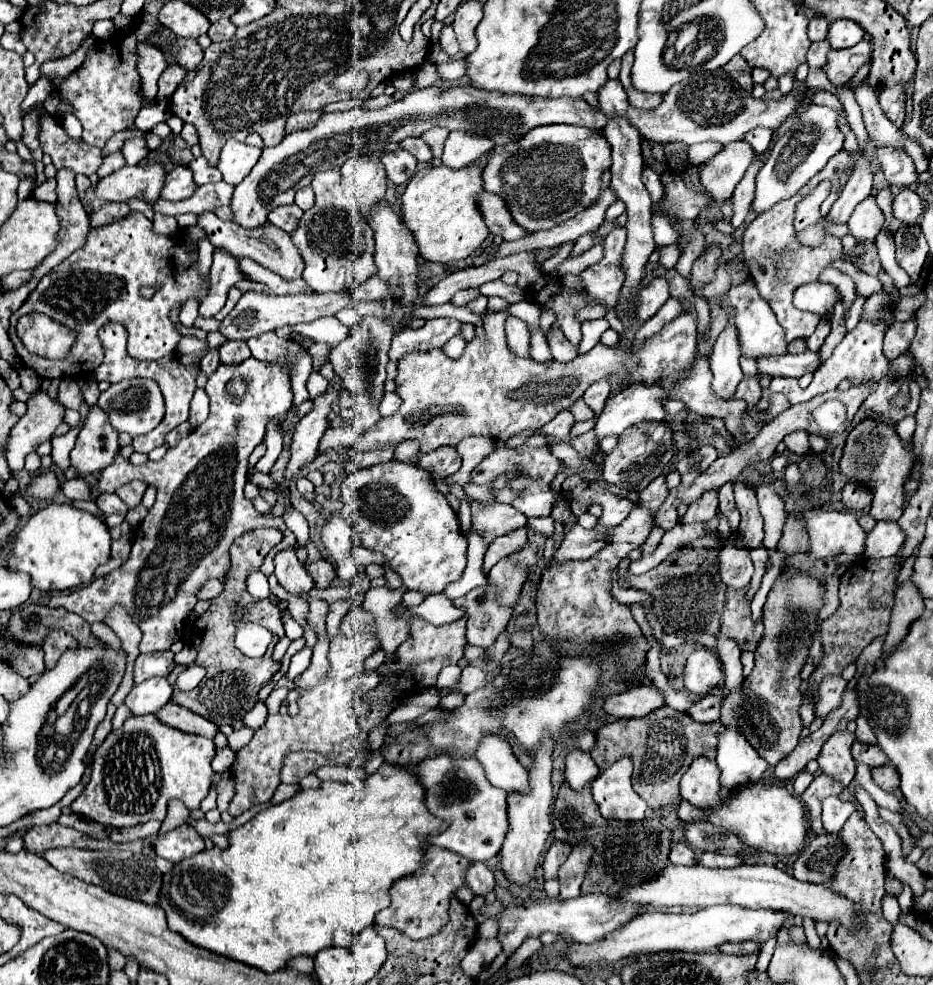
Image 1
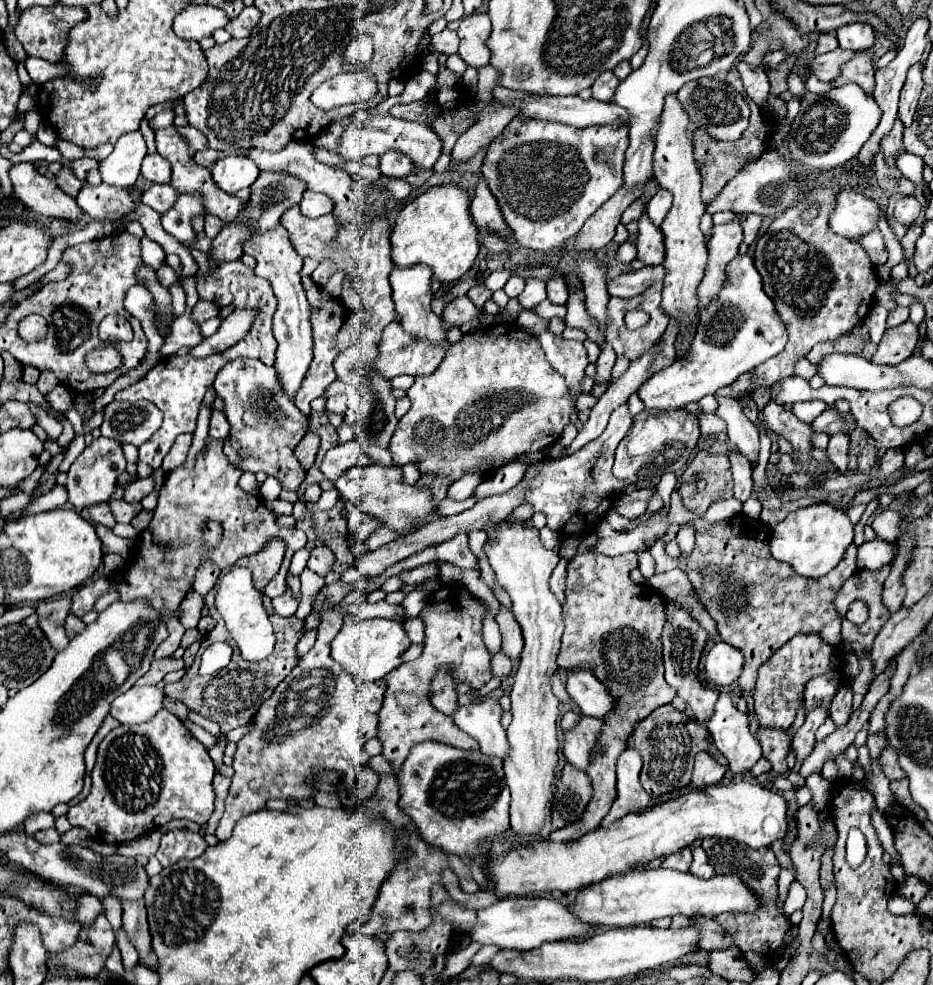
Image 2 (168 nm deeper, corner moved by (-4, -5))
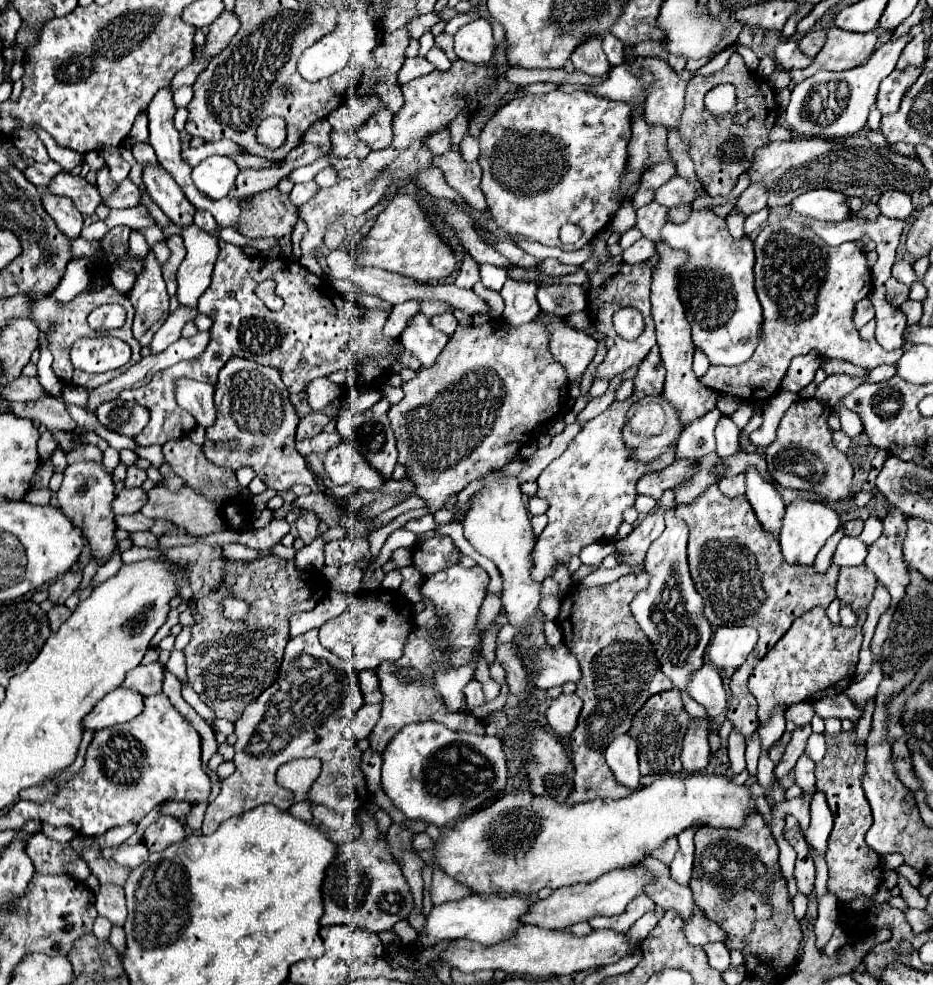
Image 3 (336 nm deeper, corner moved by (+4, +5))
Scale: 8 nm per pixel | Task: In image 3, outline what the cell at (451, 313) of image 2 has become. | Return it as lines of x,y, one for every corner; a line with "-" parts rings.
421,302
421,308
419,308
419,312
425,314
427,318
431,318
435,314
443,314
447,310
449,310
449,304
445,304
445,302

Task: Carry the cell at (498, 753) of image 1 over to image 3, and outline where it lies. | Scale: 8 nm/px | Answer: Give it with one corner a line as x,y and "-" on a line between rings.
469,680
469,684
465,686
465,696
467,696
467,710
473,710
481,704
485,704
485,696
481,690
481,682
479,680

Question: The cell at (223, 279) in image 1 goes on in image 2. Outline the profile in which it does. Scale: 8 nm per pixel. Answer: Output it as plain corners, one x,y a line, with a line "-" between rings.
199,300
197,304
195,304
195,308
193,308
193,312
191,312
191,318
195,320
195,322
205,322
207,318
213,318
213,316
219,316
219,312
221,312
221,308
215,304
215,302
205,302
205,300

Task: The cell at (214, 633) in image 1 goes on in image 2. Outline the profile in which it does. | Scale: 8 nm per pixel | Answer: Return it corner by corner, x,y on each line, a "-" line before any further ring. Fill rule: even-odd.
217,586
205,596
205,604
209,606
209,614
211,618
215,618
215,628
211,632
205,634
203,642
201,642
201,648
199,652
195,654
195,660
193,660
193,666
187,670
187,674
173,682
173,684
167,684
165,686
165,694
171,698
171,700
177,700
177,702
183,702
189,710
201,714
203,718
209,718
213,722
217,722
221,726
221,732
227,734
229,730
233,728
239,728
239,726
245,726
255,714
257,710
261,708
261,704
275,692
275,688
285,680
285,676
295,668
297,664
297,654
295,654
295,644
297,640
301,638
303,634
303,622
297,620
295,616
291,618
281,618
273,612
273,630
275,630
275,636
277,636
277,644
275,644
275,652
273,656
269,656
267,660
263,662
245,662
235,646
235,642
231,640
227,628
225,628
225,622
221,618
221,614
217,612
215,608
215,594
217,594
-
213,642
227,642
233,646
233,660
231,664
227,666
225,674
213,674
213,676
199,676
197,670
199,670
199,662
201,662
201,654
203,650
213,644

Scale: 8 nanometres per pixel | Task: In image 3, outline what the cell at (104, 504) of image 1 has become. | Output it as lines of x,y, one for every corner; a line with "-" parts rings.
123,488
119,496
113,500
113,512
115,514
135,514
147,504
147,492
143,488
127,490

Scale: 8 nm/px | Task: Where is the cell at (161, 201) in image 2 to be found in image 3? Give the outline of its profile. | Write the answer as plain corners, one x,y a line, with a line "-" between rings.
123,180
121,184
117,184
109,198
103,198
103,204
107,208
133,208
139,204
139,200
141,190
131,180

